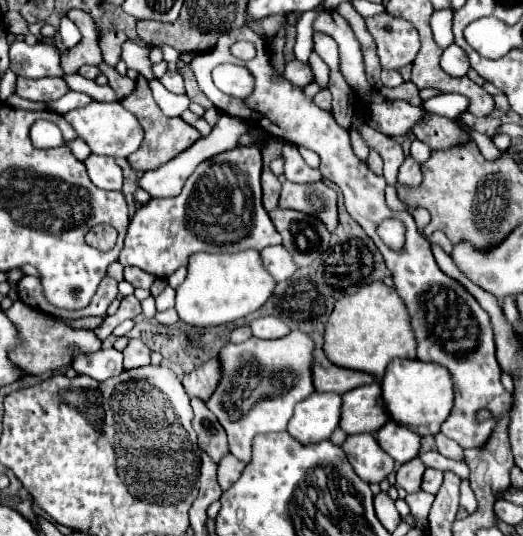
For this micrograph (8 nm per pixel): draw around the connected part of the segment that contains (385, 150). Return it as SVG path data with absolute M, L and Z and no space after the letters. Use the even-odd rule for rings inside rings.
M362 126L362 128L360 128L360 134L362 134L362 138L366 140L366 144L382 156L382 160L384 160L384 178L386 178L388 184L394 186L394 184L396 184L398 168L400 168L400 164L402 164L404 158L406 158L404 152L402 152L402 148L400 148L400 144L398 144L394 138L390 138L390 136L378 134L378 132L376 132L374 128L370 128L370 126Z

